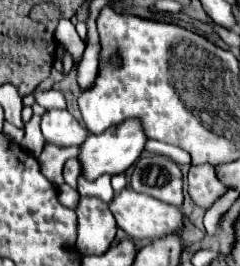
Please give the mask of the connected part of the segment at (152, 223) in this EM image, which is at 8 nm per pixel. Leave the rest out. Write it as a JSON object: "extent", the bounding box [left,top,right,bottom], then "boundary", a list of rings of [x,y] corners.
{"extent":[109,187,185,241],"boundary":[[[125,187],[125,191],[115,195],[115,199],[109,203],[109,211],[113,213],[117,225],[135,241],[141,241],[141,239],[155,241],[165,235],[177,235],[185,227],[185,215],[179,207],[151,199],[149,195],[143,195],[143,193],[135,193],[131,191],[131,187]]]}

